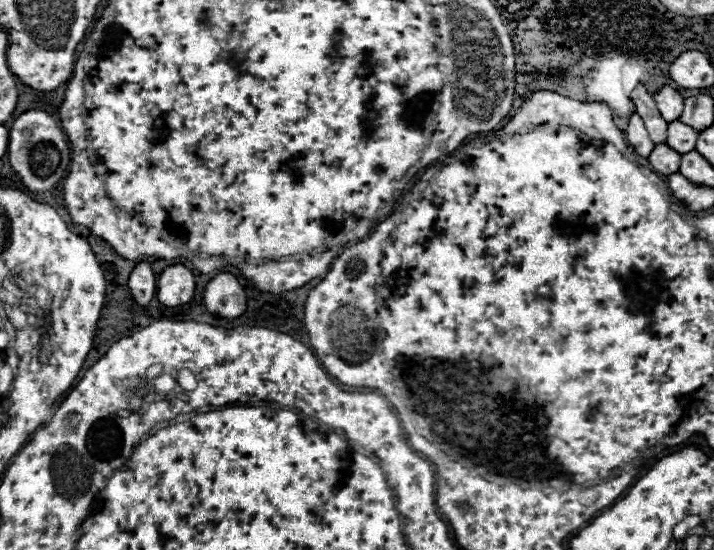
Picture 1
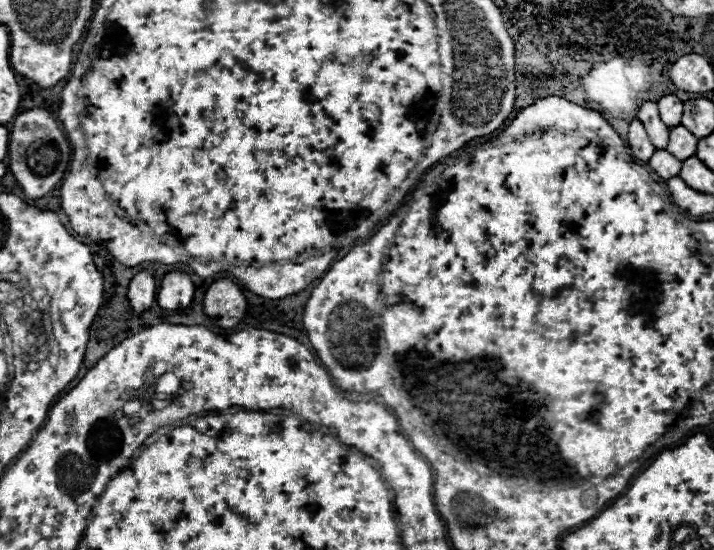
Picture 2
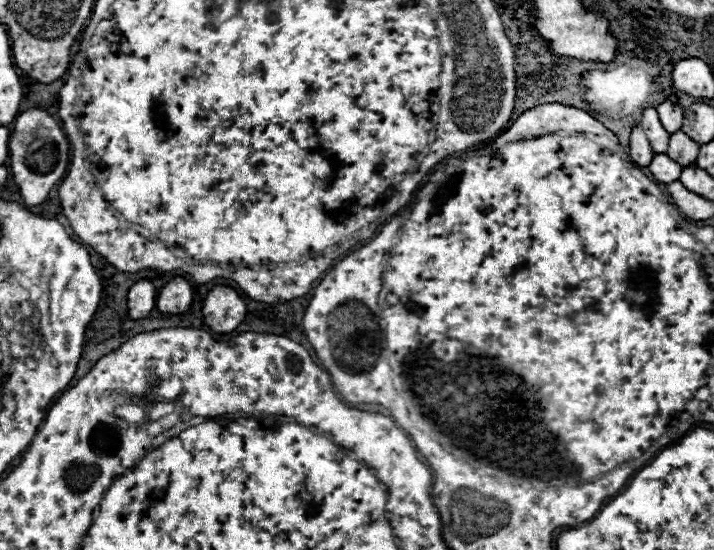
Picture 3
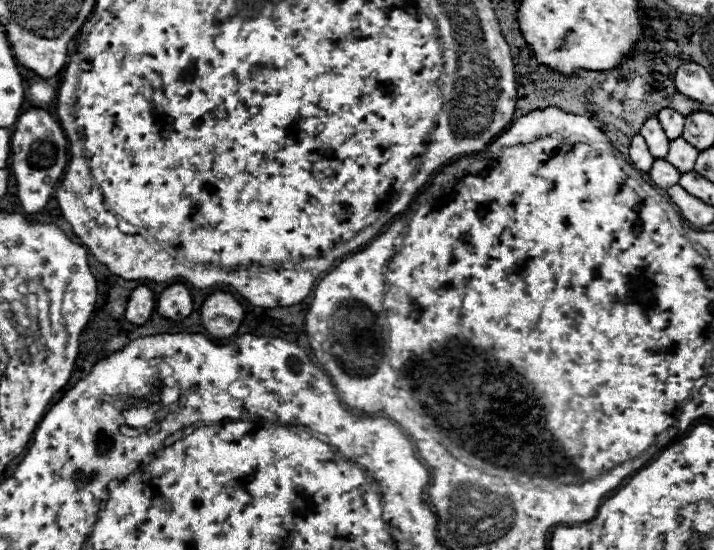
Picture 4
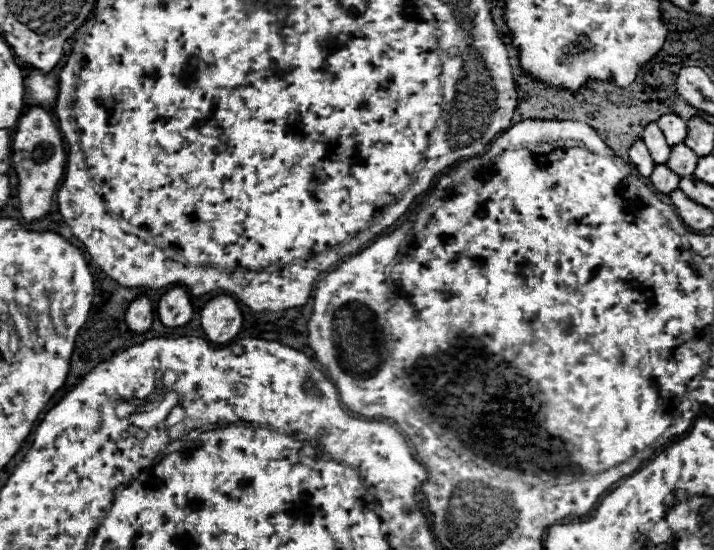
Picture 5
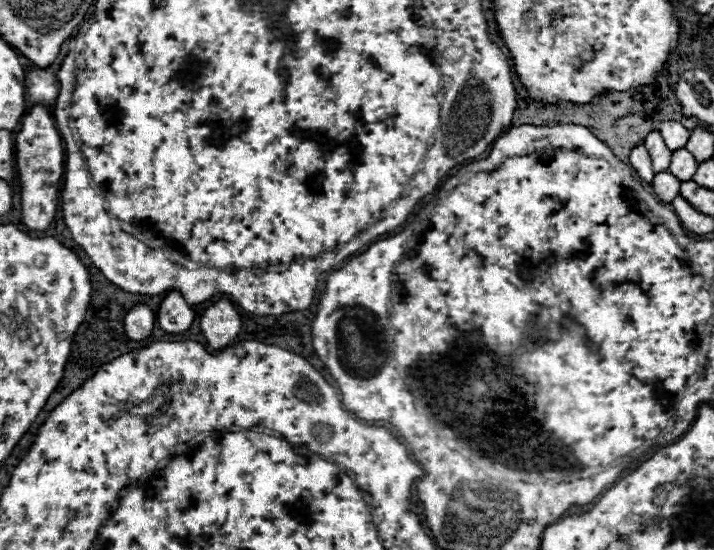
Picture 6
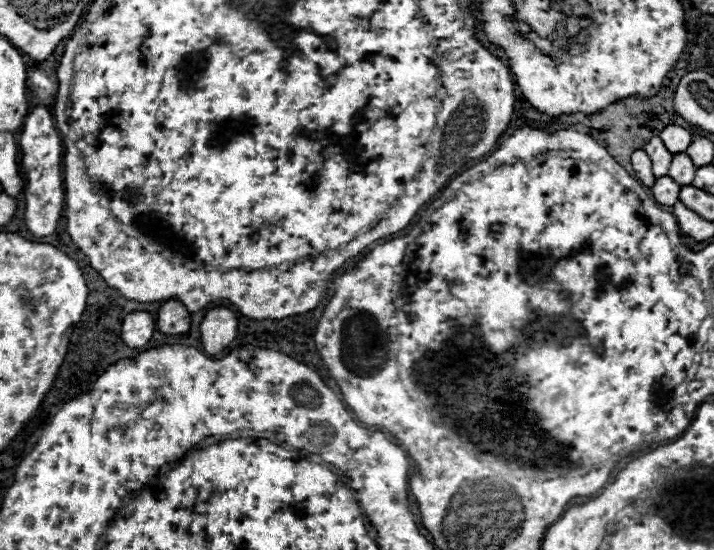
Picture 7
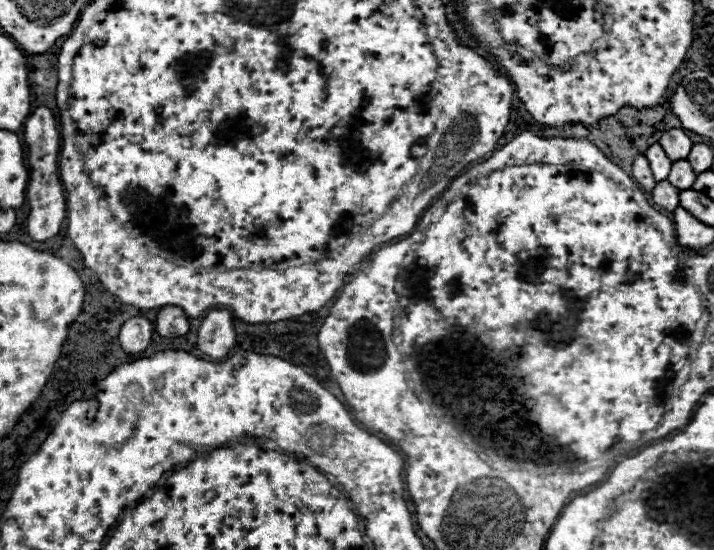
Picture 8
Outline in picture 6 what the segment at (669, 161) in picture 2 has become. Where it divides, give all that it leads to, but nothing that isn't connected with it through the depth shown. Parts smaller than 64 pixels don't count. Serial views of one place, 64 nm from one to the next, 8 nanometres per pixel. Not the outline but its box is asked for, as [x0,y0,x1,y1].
[652,170,680,204]

